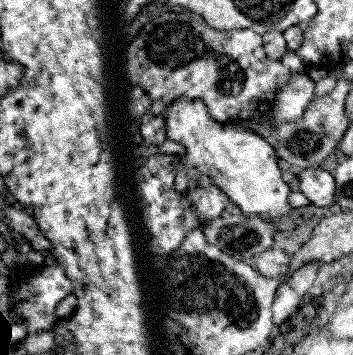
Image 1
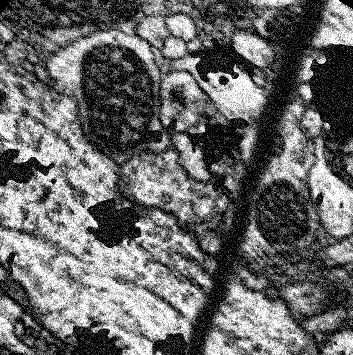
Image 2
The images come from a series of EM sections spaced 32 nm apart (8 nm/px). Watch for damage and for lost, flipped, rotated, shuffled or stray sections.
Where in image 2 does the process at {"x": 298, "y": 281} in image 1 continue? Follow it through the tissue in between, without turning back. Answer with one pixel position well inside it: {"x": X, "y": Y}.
{"x": 183, "y": 25}

